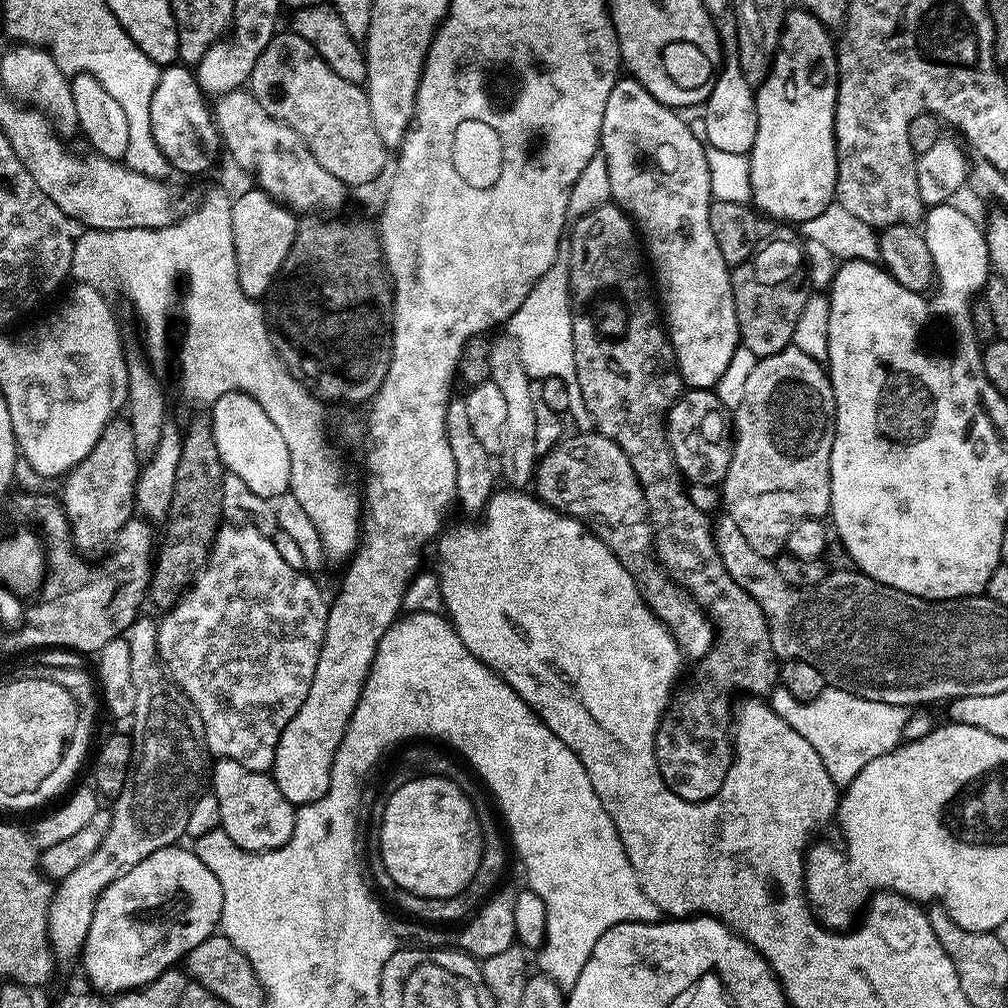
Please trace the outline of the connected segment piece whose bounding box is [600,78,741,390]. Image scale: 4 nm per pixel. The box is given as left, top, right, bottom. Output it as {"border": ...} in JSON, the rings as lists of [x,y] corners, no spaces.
{"border":[[[621,78],[616,81],[614,90],[610,90],[610,98],[606,98],[606,114],[602,114],[600,127],[600,152],[606,158],[606,170],[610,170],[611,203],[628,215],[646,249],[680,379],[689,389],[712,390],[722,374],[726,374],[726,366],[730,366],[736,349],[741,347],[740,331],[734,310],[730,265],[722,258],[722,250],[718,250],[718,242],[714,242],[714,230],[710,230],[713,198],[710,166],[706,166],[706,144],[694,135],[691,123],[680,116],[683,115],[677,109],[658,102],[634,78]]]}

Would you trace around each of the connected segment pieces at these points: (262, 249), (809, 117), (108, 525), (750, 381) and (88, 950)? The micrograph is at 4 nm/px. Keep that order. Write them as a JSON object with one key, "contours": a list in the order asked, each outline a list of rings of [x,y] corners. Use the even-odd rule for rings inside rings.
{"contours":[[[[252,186],[249,192],[244,192],[233,199],[233,226],[234,248],[237,251],[238,278],[244,287],[244,293],[253,298],[267,297],[272,291],[272,283],[280,273],[282,262],[286,262],[286,254],[290,254],[290,246],[294,242],[297,217],[292,209],[284,207],[280,201],[275,200],[268,192],[259,186]]],[[[806,10],[789,11],[780,29],[776,59],[763,84],[755,89],[758,134],[747,158],[750,162],[751,203],[757,213],[765,212],[776,220],[789,220],[799,226],[815,218],[834,202],[836,195],[836,50],[829,29]]],[[[113,418],[104,426],[98,442],[94,442],[94,450],[90,450],[90,454],[86,454],[86,458],[82,458],[82,462],[63,477],[64,512],[72,528],[72,543],[81,553],[103,553],[126,522],[133,519],[136,480],[141,467],[142,460],[136,454],[136,435],[131,424],[127,419]]],[[[793,346],[784,348],[778,354],[761,356],[757,359],[754,370],[750,370],[750,378],[746,378],[746,390],[742,394],[742,402],[738,402],[738,406],[734,409],[732,457],[730,466],[726,470],[726,478],[722,481],[722,508],[726,515],[734,518],[734,526],[738,526],[742,538],[746,538],[746,542],[752,549],[758,550],[758,554],[769,558],[781,555],[781,552],[776,549],[776,504],[780,502],[780,498],[786,498],[788,494],[790,494],[790,498],[792,498],[792,494],[794,494],[794,498],[798,498],[796,496],[798,492],[800,492],[800,498],[820,498],[820,500],[830,498],[830,450],[834,446],[835,425],[834,390],[825,365],[821,361],[815,360],[809,354],[804,354],[802,350]]],[[[181,846],[163,848],[150,858],[138,862],[134,870],[108,884],[95,906],[92,928],[82,950],[82,965],[90,978],[90,985],[97,993],[119,995],[135,991],[169,971],[176,959],[187,957],[198,942],[217,931],[222,914],[222,886],[210,874],[206,865],[197,858],[195,851],[188,852]]]]}

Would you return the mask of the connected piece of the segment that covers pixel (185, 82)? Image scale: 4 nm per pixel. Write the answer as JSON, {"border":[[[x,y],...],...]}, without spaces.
{"border":[[[183,63],[161,67],[150,106],[150,124],[158,148],[166,154],[175,171],[177,168],[180,172],[204,172],[215,166],[220,152],[222,156],[222,141],[213,109],[198,86],[195,71]]]}

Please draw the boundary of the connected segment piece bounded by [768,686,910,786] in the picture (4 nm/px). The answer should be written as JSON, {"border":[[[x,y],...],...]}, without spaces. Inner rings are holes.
{"border":[[[777,686],[769,693],[768,703],[782,722],[798,730],[798,734],[818,750],[822,766],[826,766],[837,786],[854,782],[854,778],[858,778],[858,770],[862,770],[866,762],[874,762],[874,758],[897,747],[910,715],[909,709],[897,704],[874,702],[831,686],[825,686],[822,694],[813,700],[799,700],[790,694],[790,690]]]}

